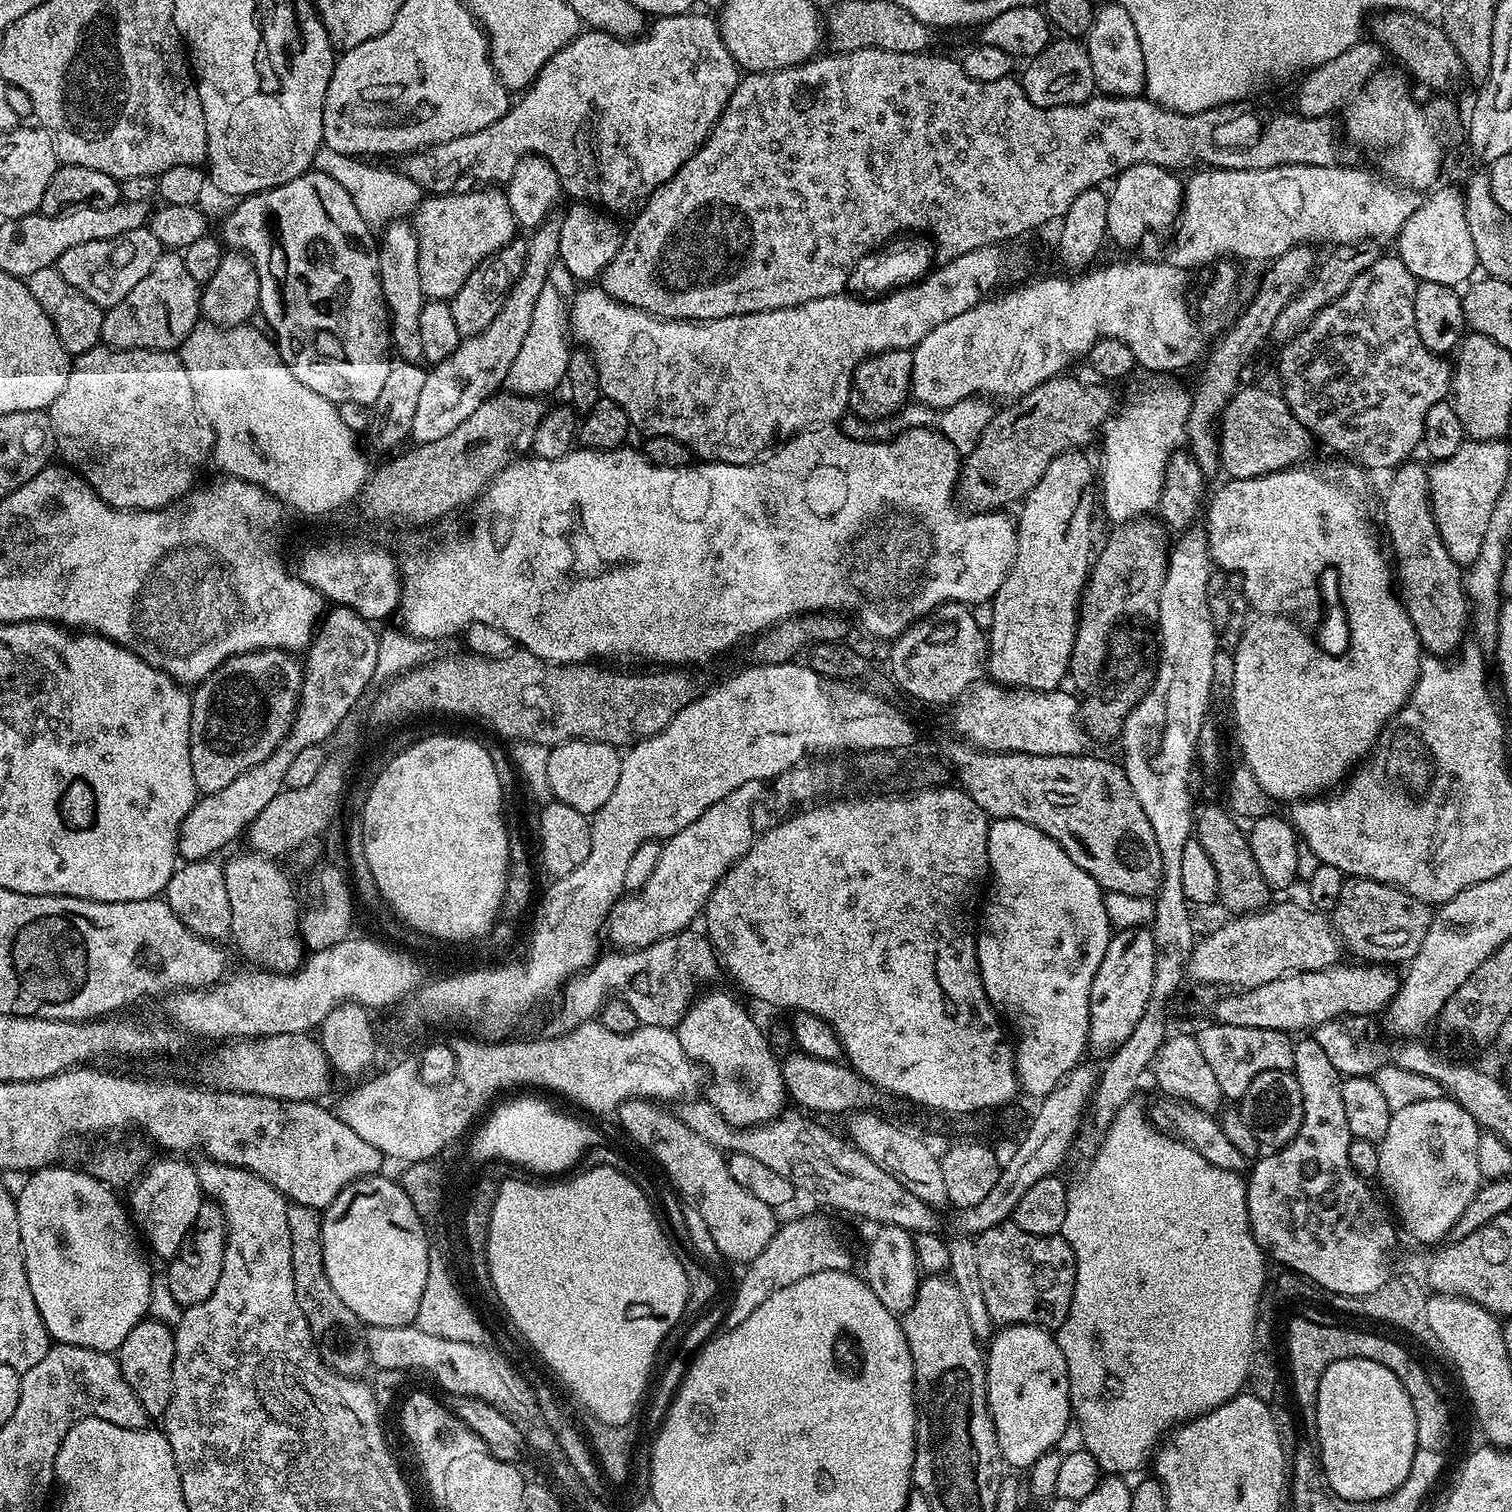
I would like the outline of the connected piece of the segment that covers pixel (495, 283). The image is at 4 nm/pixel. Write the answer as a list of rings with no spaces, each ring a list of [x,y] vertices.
[[[517,238],[499,248],[494,254],[487,256],[472,271],[470,278],[466,278],[466,282],[462,282],[462,290],[458,290],[458,294],[453,296],[450,301],[454,323],[458,325],[461,337],[473,336],[486,330],[486,326],[490,326],[490,322],[494,322],[494,318],[498,318],[498,310],[502,310],[508,292],[522,274],[527,260],[528,241],[524,238]]]

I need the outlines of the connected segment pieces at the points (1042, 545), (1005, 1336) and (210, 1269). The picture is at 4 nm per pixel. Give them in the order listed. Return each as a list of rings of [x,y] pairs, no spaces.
[[[1080,450],[1058,454],[1058,458],[1054,458],[1054,462],[1050,462],[1050,466],[1046,466],[1046,474],[1042,474],[1042,478],[1038,478],[1038,486],[1034,486],[1034,490],[1030,490],[1019,505],[1019,508],[1021,508],[1020,516],[1018,515],[1018,519],[1016,520],[1016,557],[1012,563],[1011,570],[1006,574],[1006,578],[1002,582],[1002,586],[990,601],[992,625],[986,629],[988,637],[988,663],[986,665],[986,672],[997,684],[1003,684],[1009,688],[1029,688],[1035,692],[1055,692],[1063,685],[1060,683],[1066,680],[1066,677],[1069,675],[1068,659],[1072,653],[1074,638],[1076,637],[1076,622],[1080,609],[1080,597],[1087,585],[1088,574],[1094,559],[1094,544],[1092,548],[1092,503],[1095,500],[1097,503],[1098,496],[1094,491],[1092,464],[1083,456],[1084,454]]]
[[[1010,1324],[1004,1327],[1001,1327],[999,1331],[993,1335],[992,1339],[987,1341],[986,1344],[986,1359],[984,1362],[984,1373],[986,1374],[986,1394],[988,1395],[988,1413],[990,1414],[990,1418],[994,1422],[994,1434],[998,1438],[998,1450],[1002,1454],[1002,1458],[1004,1459],[1005,1465],[1009,1469],[1012,1470],[1020,1470],[1016,1468],[1021,1468],[1021,1470],[1027,1470],[1031,1467],[1032,1463],[1035,1462],[1036,1459],[1041,1458],[1042,1455],[1046,1454],[1047,1452],[1053,1451],[1057,1447],[1056,1443],[1059,1442],[1060,1439],[1064,1436],[1064,1431],[1067,1430],[1068,1424],[1070,1428],[1070,1421],[1073,1419],[1072,1414],[1072,1399],[1070,1398],[1070,1382],[1068,1381],[1068,1371],[1066,1370],[1066,1358],[1062,1354],[1062,1350],[1058,1346],[1058,1342],[1056,1341],[1055,1335],[1047,1328],[1035,1328],[1034,1326],[1030,1326],[1029,1324]]]
[[[211,1198],[201,1199],[194,1226],[175,1256],[167,1261],[166,1279],[170,1294],[174,1294],[175,1300],[185,1309],[194,1307],[198,1302],[206,1302],[206,1298],[214,1294],[214,1286],[218,1286],[218,1278],[222,1278],[222,1258],[226,1254],[227,1241],[228,1227],[222,1206]]]

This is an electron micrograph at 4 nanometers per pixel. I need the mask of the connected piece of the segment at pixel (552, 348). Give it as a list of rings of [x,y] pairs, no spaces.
[[[546,283],[534,304],[533,317],[525,341],[518,350],[518,358],[510,366],[512,385],[507,391],[513,392],[516,388],[547,388],[550,393],[557,391],[559,384],[561,387],[565,381],[566,366],[572,353],[569,336],[570,310],[567,301],[554,287]]]

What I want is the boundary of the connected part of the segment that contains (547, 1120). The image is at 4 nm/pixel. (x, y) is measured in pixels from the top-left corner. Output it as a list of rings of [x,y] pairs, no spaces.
[[[516,1098],[504,1100],[496,1112],[499,1120],[490,1120],[484,1128],[484,1136],[473,1135],[474,1158],[478,1162],[500,1160],[528,1168],[538,1174],[563,1175],[585,1152],[600,1143],[599,1132],[590,1125],[566,1116],[540,1098]]]

